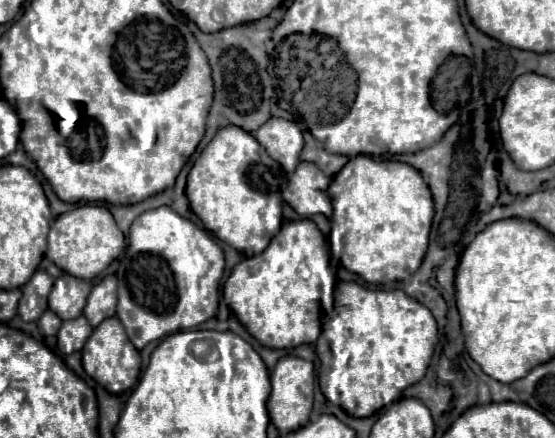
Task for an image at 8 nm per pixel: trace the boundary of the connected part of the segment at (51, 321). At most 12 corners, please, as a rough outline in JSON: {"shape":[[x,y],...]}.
{"shape":[[46,310],[38,320],[42,336],[54,336],[62,320]]}

